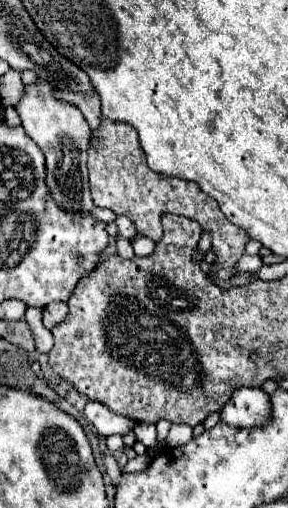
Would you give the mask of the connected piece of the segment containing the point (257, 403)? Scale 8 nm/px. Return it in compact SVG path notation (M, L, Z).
M242 387L220 411L220 419L236 429L266 427L272 421L270 395L260 387Z

